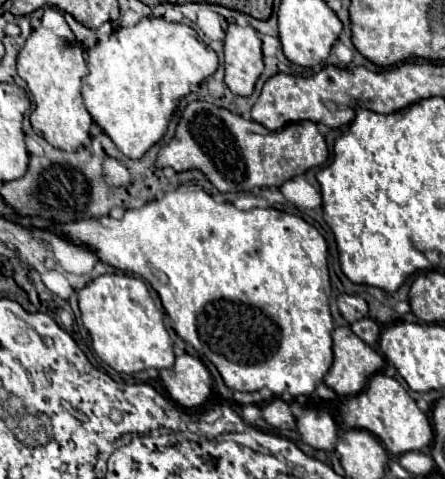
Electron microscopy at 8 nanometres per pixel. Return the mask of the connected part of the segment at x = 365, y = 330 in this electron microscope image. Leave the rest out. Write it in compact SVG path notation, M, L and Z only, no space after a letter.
M362 318L362 320L354 322L350 328L352 328L352 332L354 332L360 340L364 340L368 346L372 346L372 348L378 346L380 324L378 324L376 320L372 320L372 318Z

